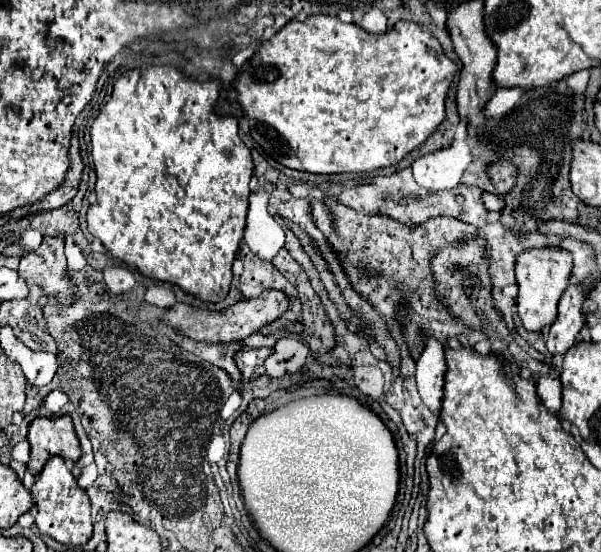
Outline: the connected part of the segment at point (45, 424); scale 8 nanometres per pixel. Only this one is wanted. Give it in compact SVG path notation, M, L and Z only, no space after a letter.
M70 416L34 418L28 426L28 442L30 460L26 468L32 474L40 474L46 460L52 456L62 456L64 460L76 462L82 454Z

